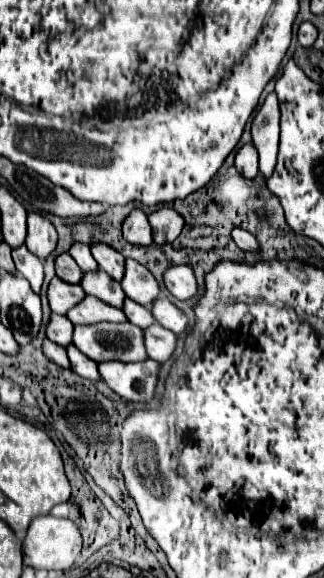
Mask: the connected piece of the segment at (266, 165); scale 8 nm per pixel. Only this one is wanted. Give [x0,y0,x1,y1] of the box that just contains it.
[251,92,279,180]

